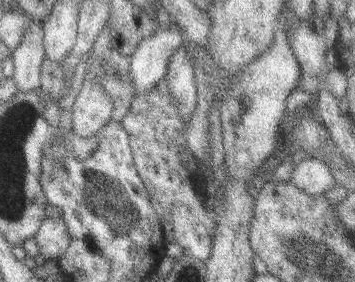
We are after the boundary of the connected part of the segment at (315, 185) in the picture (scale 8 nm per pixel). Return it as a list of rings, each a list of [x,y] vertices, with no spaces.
[[[319,157],[297,158],[290,181],[309,196],[326,193],[336,185],[329,165]]]

